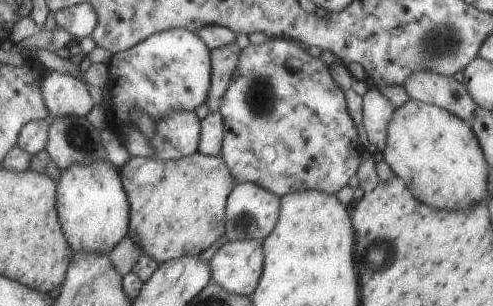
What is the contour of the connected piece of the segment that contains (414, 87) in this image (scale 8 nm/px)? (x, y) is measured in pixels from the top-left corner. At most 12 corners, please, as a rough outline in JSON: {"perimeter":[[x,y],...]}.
{"perimeter":[[432,71],[403,84],[411,99],[470,123],[477,106],[464,83]]}

